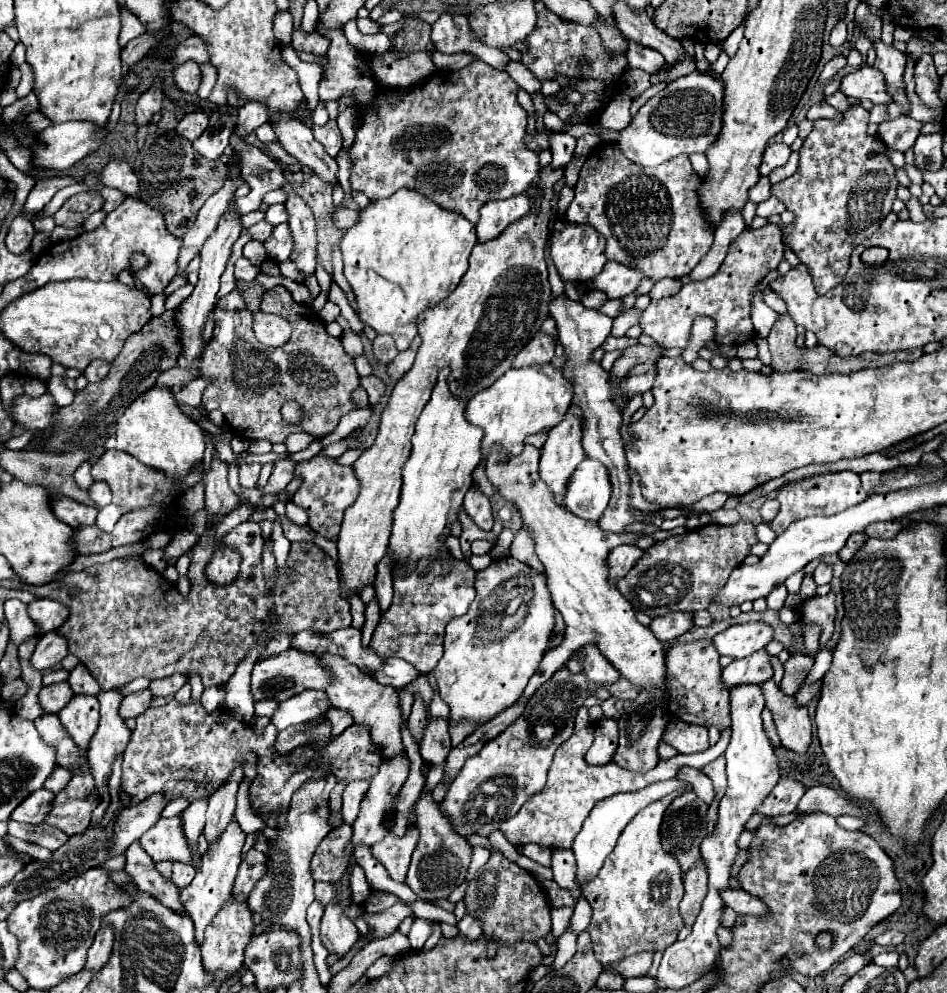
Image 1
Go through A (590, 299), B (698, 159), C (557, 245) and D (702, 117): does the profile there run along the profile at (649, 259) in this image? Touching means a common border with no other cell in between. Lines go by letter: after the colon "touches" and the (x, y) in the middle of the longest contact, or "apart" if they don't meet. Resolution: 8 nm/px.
A: apart
B: touches (693, 168)
C: touches (593, 228)
D: touches (646, 166)

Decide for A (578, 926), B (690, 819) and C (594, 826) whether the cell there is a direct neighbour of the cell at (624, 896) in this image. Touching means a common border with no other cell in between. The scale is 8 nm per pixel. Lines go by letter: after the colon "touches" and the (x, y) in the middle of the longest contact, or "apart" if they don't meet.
A: touches (590, 910)
B: touches (660, 835)
C: touches (623, 829)

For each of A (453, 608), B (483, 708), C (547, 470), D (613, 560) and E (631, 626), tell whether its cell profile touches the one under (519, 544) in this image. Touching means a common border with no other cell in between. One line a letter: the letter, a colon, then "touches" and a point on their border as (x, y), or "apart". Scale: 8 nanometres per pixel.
A: apart
B: touches (526, 565)
C: apart
D: apart
E: touches (534, 548)

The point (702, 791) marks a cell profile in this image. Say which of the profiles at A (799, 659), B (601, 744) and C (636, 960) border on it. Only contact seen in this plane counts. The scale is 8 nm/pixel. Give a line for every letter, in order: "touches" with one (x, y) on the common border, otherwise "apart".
A: apart
B: apart
C: apart

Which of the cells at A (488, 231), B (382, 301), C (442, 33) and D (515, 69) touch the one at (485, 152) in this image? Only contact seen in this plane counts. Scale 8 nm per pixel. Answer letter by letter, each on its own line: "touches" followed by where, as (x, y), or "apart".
A: touches (495, 199)
B: touches (429, 198)
C: touches (490, 64)
D: touches (511, 78)

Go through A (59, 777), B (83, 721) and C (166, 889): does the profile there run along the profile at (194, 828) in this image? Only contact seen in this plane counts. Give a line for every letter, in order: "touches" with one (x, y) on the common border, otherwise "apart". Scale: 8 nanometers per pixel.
A: apart
B: apart
C: apart

